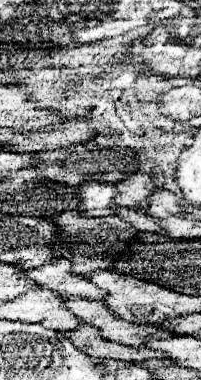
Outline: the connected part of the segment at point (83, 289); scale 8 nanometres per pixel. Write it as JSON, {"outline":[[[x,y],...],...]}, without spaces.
{"outline":[[[52,259],[50,263],[40,265],[38,269],[24,271],[24,277],[38,283],[42,289],[54,291],[62,299],[102,299],[104,291],[100,291],[92,281],[86,281],[82,275],[70,273],[72,263],[66,259]]]}

